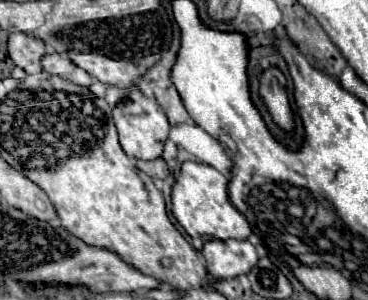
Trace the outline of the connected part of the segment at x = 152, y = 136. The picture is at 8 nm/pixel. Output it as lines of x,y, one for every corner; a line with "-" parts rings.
107,87
105,101
109,103
109,107
113,111
113,119
115,119
115,125
117,125
119,143
121,143
123,151
129,157
145,159
145,161
161,157
163,145
167,141
171,125
169,125
165,113
163,113
163,109
159,107
159,103
147,99
139,89
125,91
125,89
113,89
113,87

